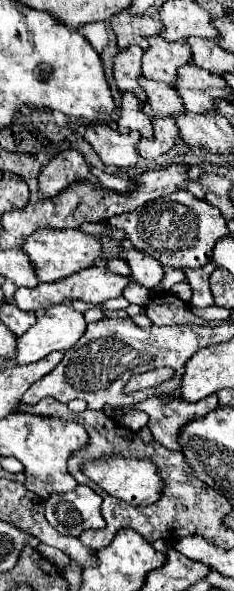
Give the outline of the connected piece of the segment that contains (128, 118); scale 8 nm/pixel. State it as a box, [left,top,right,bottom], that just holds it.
[121,93,153,139]

